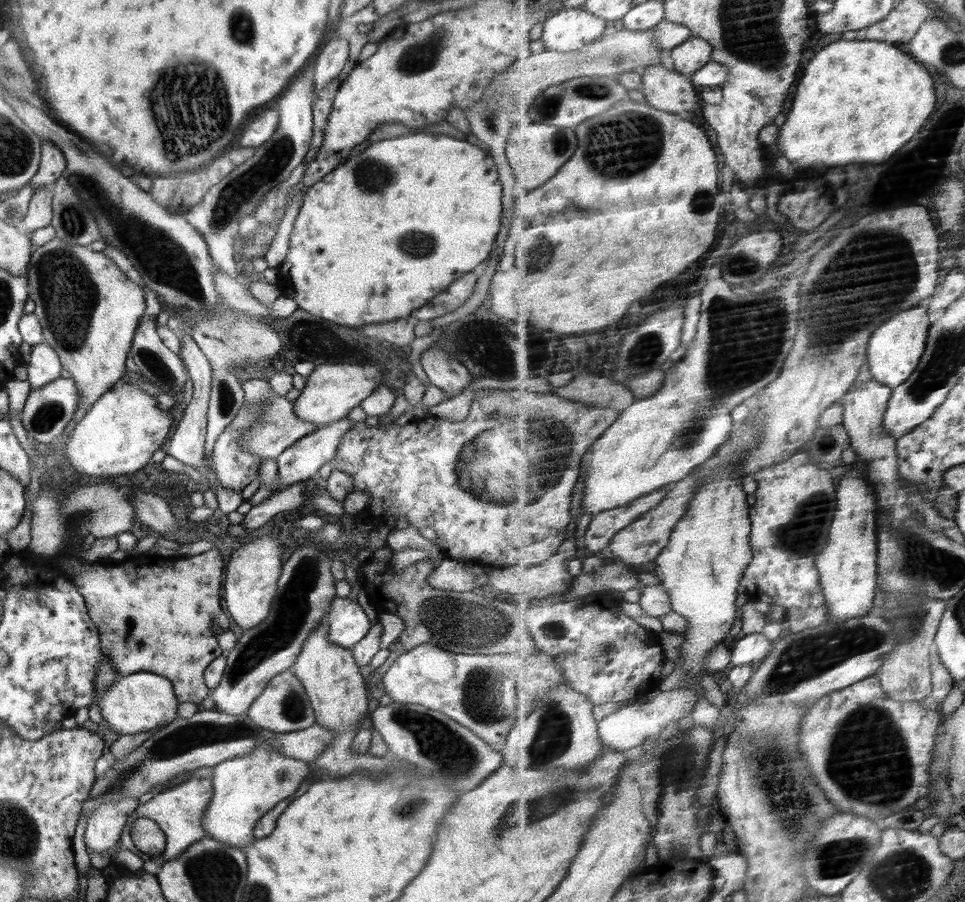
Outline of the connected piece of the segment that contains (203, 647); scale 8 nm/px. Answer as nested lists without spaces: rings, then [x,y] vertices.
[[[215,548],[208,550],[208,552],[204,552],[203,554],[198,554],[197,556],[189,556],[189,557],[178,557],[178,558],[146,558],[144,562],[140,562],[138,566],[134,566],[134,568],[122,568],[124,566],[124,562],[132,562],[134,564],[134,556],[126,557],[126,559],[121,563],[114,563],[112,561],[101,561],[95,564],[85,564],[82,560],[78,560],[78,558],[70,558],[70,560],[64,560],[62,564],[60,564],[60,568],[62,568],[62,572],[66,573],[69,576],[72,576],[72,581],[76,588],[80,591],[80,594],[84,596],[84,602],[86,602],[86,606],[88,606],[88,616],[90,616],[92,622],[96,624],[100,634],[100,646],[101,653],[108,658],[108,662],[112,664],[112,668],[118,672],[118,675],[126,676],[130,673],[142,671],[142,672],[151,672],[158,676],[164,676],[170,680],[173,688],[173,694],[175,695],[175,700],[178,703],[182,702],[194,702],[194,704],[198,705],[202,701],[204,701],[210,693],[210,689],[206,686],[204,680],[204,670],[206,667],[214,660],[216,657],[222,654],[222,649],[218,646],[218,641],[215,636],[215,630],[213,628],[214,624],[219,625],[221,628],[221,632],[228,631],[230,628],[230,622],[228,620],[228,616],[220,606],[220,598],[219,590],[220,586],[223,584],[224,580],[224,560],[221,554]]]

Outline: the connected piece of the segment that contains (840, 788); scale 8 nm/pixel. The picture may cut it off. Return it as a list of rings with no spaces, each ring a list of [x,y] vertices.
[[[868,678],[834,692],[812,706],[802,722],[800,751],[804,758],[810,758],[814,774],[822,780],[822,788],[830,792],[834,804],[838,804],[844,812],[856,812],[882,823],[885,818],[914,806],[932,791],[930,769],[934,764],[938,729],[945,718],[942,706],[928,709],[919,701],[896,701],[889,696],[882,679]]]

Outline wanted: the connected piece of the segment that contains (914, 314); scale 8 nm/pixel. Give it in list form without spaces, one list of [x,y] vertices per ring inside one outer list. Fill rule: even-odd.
[[[928,302],[918,304],[916,308],[892,316],[878,328],[869,344],[869,366],[873,380],[895,389],[901,387],[915,373],[927,351],[930,329],[933,326],[928,313]]]

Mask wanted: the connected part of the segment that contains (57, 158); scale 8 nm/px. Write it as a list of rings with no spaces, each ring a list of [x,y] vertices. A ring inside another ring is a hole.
[[[42,138],[41,159],[36,171],[36,175],[30,179],[30,186],[35,193],[38,188],[44,186],[52,187],[52,185],[62,177],[62,172],[66,168],[66,158],[52,142]]]

